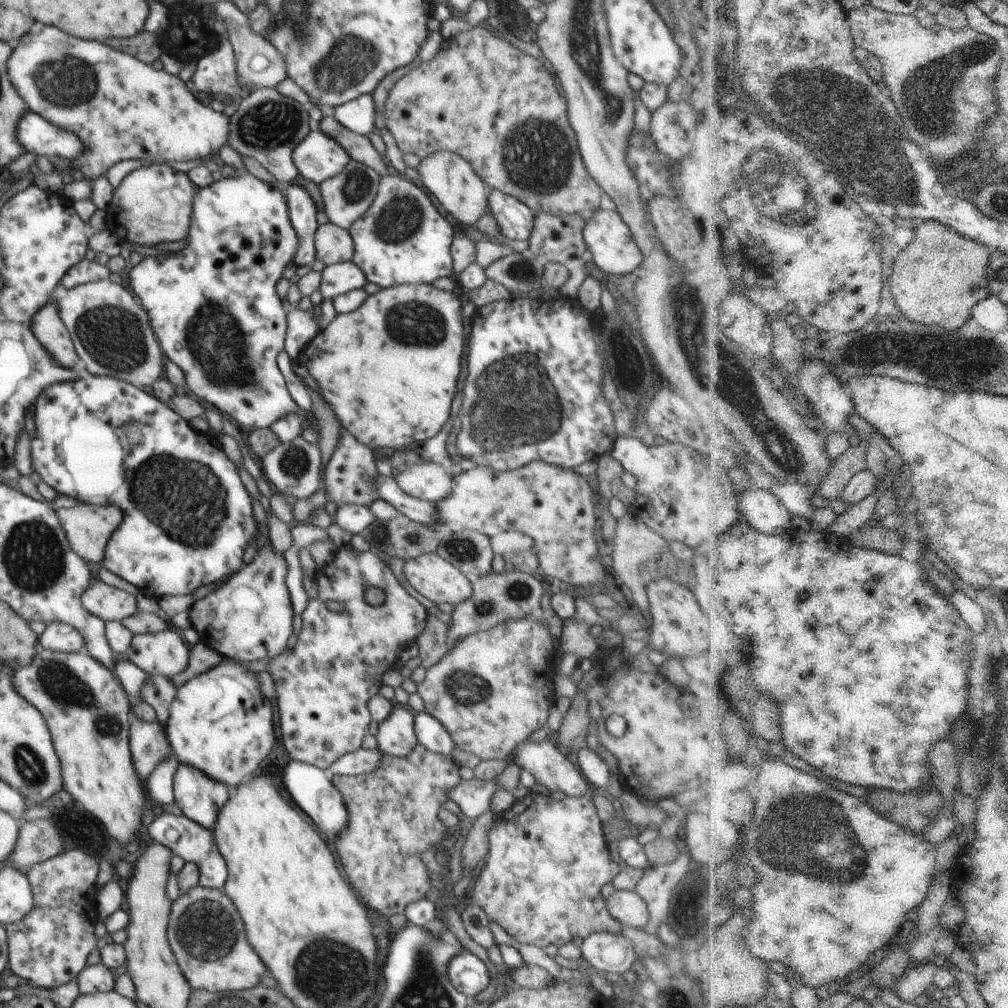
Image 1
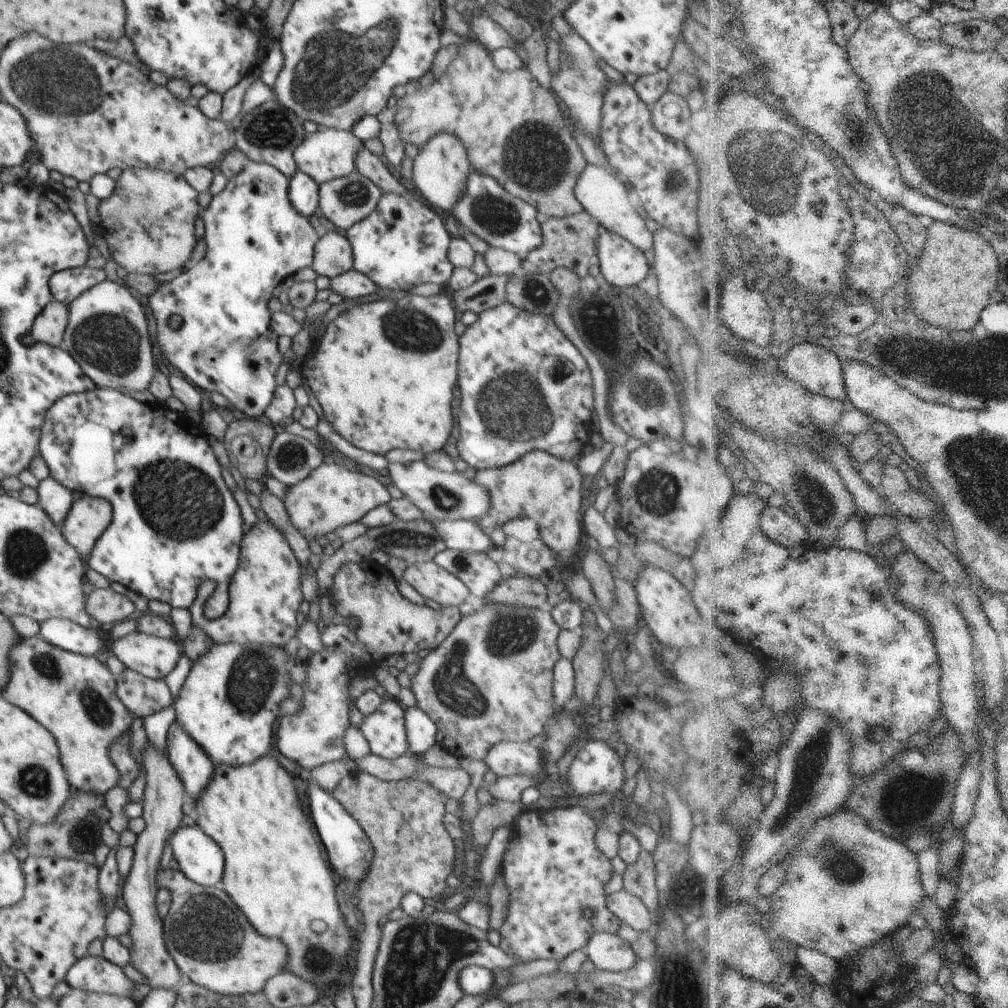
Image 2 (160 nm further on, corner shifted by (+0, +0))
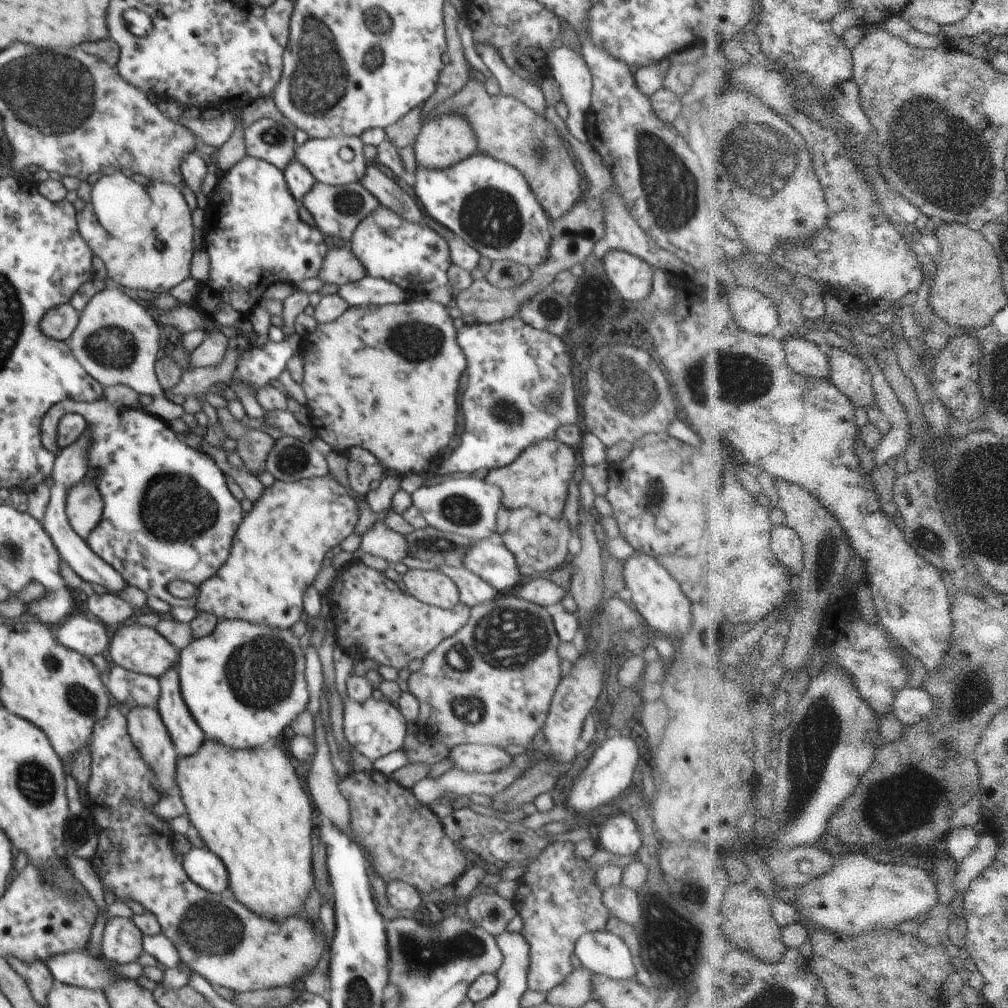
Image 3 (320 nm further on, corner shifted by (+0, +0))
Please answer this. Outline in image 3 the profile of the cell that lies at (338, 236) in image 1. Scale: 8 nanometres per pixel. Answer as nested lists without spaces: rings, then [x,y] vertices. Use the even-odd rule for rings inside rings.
[[[348,246],[329,249],[319,276],[325,283],[345,285],[369,276]]]

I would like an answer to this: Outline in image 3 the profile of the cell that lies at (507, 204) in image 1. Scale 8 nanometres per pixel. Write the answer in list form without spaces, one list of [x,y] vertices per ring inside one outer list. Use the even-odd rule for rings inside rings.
[[[476,152],[441,169],[417,166],[411,180],[414,192],[426,208],[426,212],[448,230],[452,230],[456,237],[473,246],[481,256],[486,256],[492,262],[514,261],[527,266],[530,270],[548,260],[551,247],[551,220],[517,168],[496,160],[492,155]]]

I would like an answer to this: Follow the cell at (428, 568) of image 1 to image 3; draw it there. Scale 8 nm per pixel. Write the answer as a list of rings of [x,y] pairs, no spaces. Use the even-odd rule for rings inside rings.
[[[408,569],[402,578],[407,592],[427,605],[453,609],[459,603],[457,585],[440,571]]]

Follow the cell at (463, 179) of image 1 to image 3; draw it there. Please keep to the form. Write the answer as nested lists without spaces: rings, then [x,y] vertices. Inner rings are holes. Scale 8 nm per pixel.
[[[442,113],[430,120],[426,120],[421,126],[415,140],[414,152],[418,167],[441,169],[449,167],[462,159],[478,152],[477,136],[471,127],[469,120],[460,113]]]

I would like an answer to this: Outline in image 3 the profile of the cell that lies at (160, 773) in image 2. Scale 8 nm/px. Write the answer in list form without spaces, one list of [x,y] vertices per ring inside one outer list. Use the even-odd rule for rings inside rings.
[[[135,706],[129,710],[127,715],[128,732],[134,746],[140,751],[142,758],[151,766],[151,771],[155,774],[153,785],[163,796],[167,796],[176,790],[175,781],[176,767],[179,759],[179,752],[172,742],[167,726],[156,707]]]

